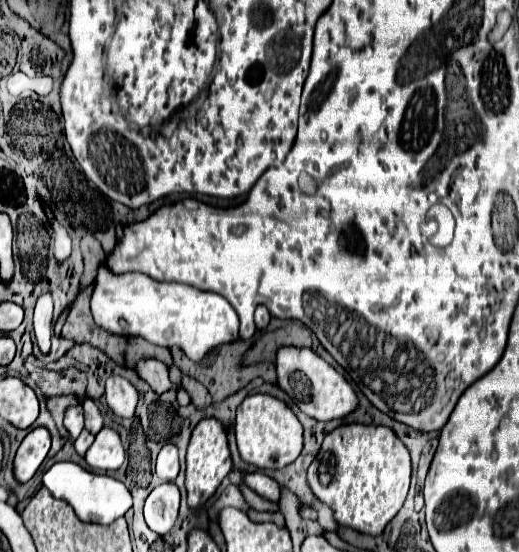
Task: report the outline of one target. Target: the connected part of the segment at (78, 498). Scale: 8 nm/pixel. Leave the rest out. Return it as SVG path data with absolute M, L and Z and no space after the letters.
M71 461L55 463L49 471L45 471L43 473L43 485L49 485L49 491L57 499L65 499L75 509L77 517L85 523L111 525L115 519L121 517L121 515L113 515L117 509L129 511L131 505L133 505L133 497L131 497L129 489L125 487L125 483L121 483L121 481L109 477L109 475L91 473L91 471L87 471L81 465L71 463Z

